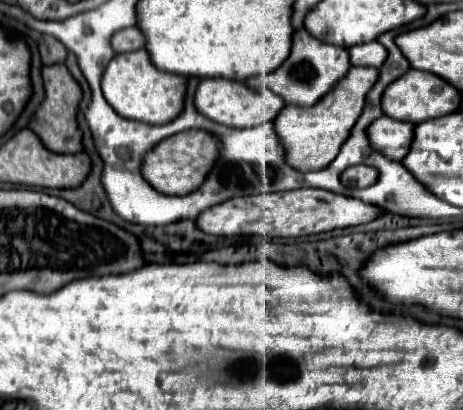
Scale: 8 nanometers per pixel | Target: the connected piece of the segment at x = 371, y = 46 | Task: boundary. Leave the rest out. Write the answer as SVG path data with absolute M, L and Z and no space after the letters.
M371 41L365 45L349 47L349 57L353 65L367 65L367 67L381 67L387 59L387 49L379 41Z

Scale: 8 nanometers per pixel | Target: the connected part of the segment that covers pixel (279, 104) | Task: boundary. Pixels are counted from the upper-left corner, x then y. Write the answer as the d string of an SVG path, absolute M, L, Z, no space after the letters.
M211 77L211 79L203 79L199 83L197 93L195 93L195 105L197 105L199 113L203 113L205 117L209 117L221 125L253 127L253 125L259 125L265 121L273 121L279 115L279 111L285 107L285 101L267 87L261 87L261 91L257 91L247 85L241 85L239 81Z

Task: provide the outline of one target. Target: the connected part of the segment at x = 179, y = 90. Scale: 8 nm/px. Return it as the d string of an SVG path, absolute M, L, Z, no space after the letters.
M147 49L119 53L113 57L109 67L103 73L103 93L109 105L127 119L137 119L145 123L169 123L183 111L185 93L187 93L187 77L165 73L153 67Z

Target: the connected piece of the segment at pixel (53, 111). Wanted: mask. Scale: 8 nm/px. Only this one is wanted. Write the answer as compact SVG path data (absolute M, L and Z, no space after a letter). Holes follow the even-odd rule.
M65 65L43 67L43 79L45 79L47 97L45 97L45 103L41 105L41 109L31 119L29 127L41 137L43 145L49 151L55 151L55 153L79 153L79 151L83 151L83 143L81 143L83 137L81 137L79 125L75 121L79 103L83 99L83 91L81 91L79 83L73 79L73 75L69 73L69 69ZM47 119L49 119L49 127L47 127Z

